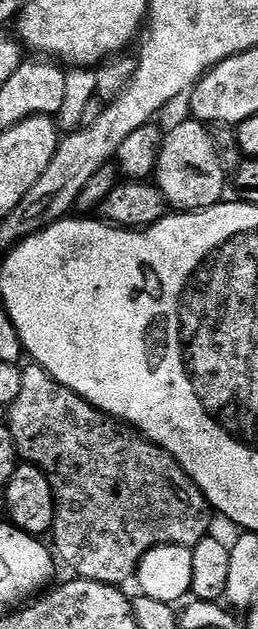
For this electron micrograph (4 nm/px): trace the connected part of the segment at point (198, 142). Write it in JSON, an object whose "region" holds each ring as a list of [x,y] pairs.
{"region":[[[188,120],[162,136],[155,184],[174,210],[200,211],[218,204],[226,196],[227,174],[215,156],[214,134],[202,122]]]}

